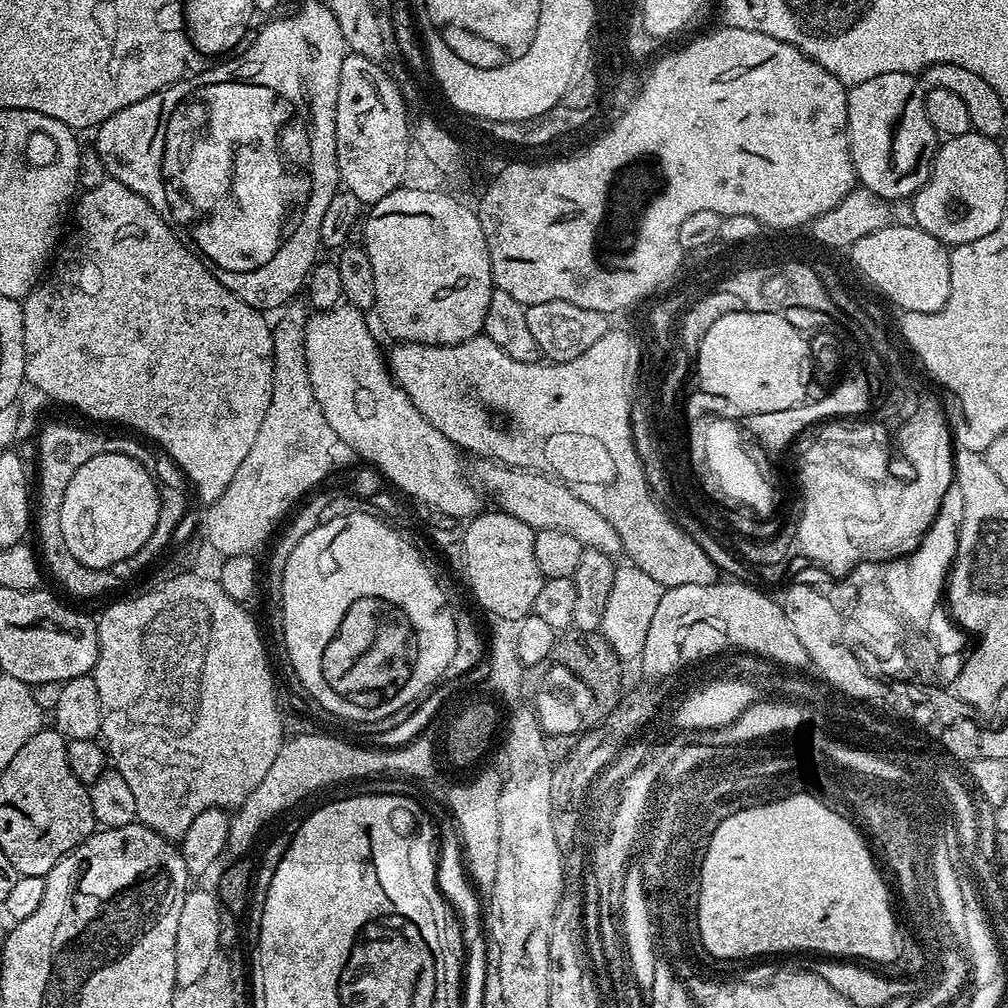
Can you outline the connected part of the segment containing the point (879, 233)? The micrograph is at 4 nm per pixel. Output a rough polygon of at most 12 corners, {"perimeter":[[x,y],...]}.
{"perimeter":[[889,223],[850,249],[904,312],[950,298],[949,249]]}

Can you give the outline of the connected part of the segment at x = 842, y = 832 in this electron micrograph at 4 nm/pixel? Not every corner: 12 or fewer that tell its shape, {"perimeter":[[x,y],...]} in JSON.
{"perimeter":[[820,798],[740,806],[696,912],[720,960],[888,960],[869,841]]}

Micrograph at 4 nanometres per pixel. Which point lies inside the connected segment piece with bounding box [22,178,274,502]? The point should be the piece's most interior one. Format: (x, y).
(131, 327)

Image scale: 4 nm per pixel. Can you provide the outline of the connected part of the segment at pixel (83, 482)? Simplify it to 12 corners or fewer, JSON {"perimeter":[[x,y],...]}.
{"perimeter":[[117,452],[78,466],[62,538],[112,570],[158,526],[160,488]]}

